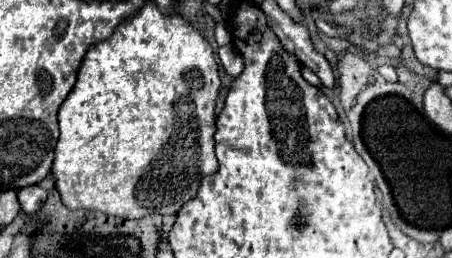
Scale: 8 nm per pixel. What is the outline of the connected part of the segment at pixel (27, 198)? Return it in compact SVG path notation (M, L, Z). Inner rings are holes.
M26 186L26 188L20 188L18 190L18 200L20 200L20 206L22 206L22 212L26 214L32 214L32 212L38 212L44 202L46 202L46 196L48 196L48 190L44 190L42 186Z

